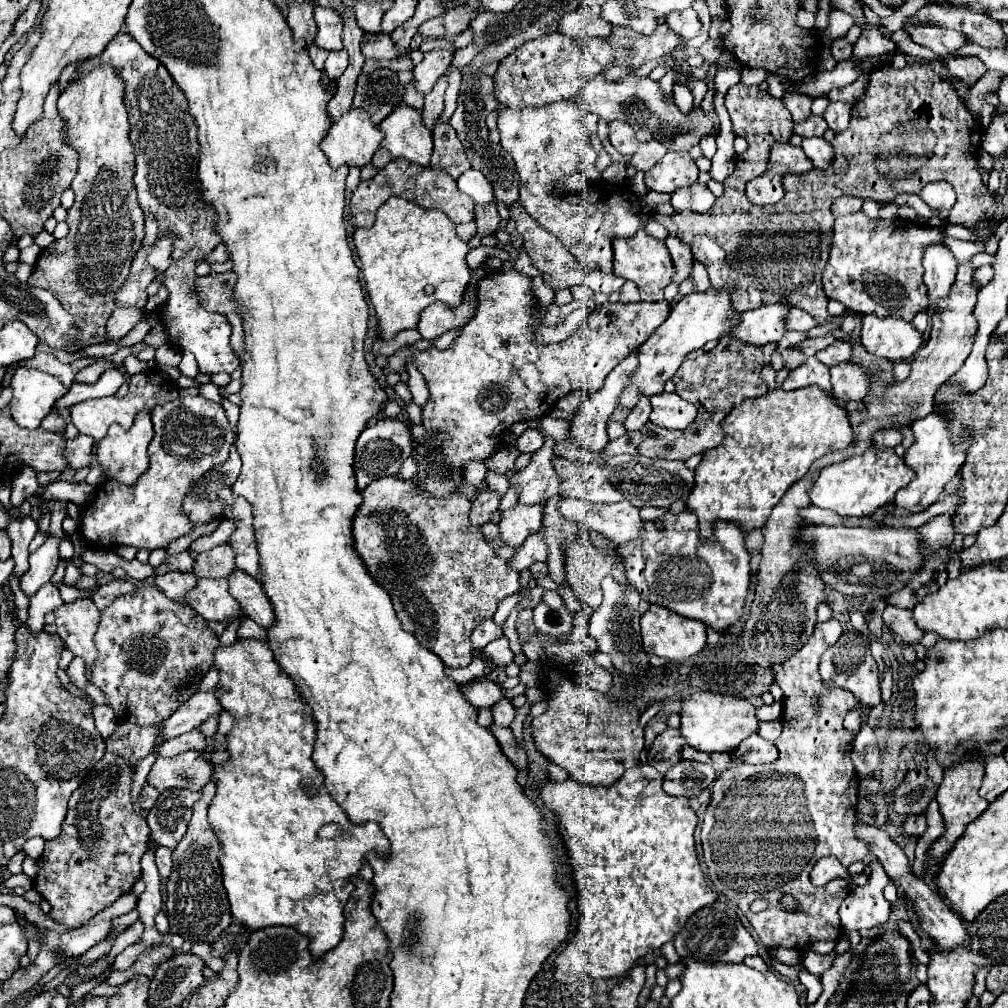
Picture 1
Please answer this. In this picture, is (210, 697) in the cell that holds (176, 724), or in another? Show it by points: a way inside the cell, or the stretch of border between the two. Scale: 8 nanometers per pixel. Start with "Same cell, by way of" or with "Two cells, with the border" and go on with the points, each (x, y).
Same cell, by way of (176, 721), (200, 714)

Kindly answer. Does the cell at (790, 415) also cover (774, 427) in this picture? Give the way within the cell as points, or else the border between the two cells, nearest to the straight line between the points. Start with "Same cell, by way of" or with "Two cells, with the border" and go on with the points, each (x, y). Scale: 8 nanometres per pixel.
Same cell, by way of (782, 420)

